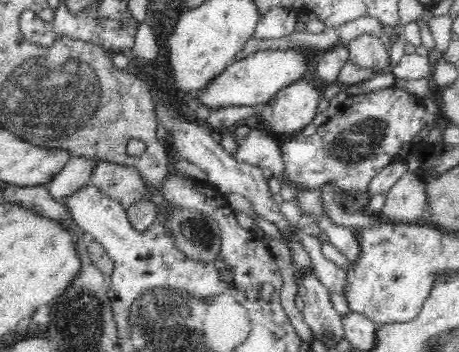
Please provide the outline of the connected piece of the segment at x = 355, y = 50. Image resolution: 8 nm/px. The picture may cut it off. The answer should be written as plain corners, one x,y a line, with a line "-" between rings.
363,34
346,44
349,63
379,74
390,70
389,46
378,36

